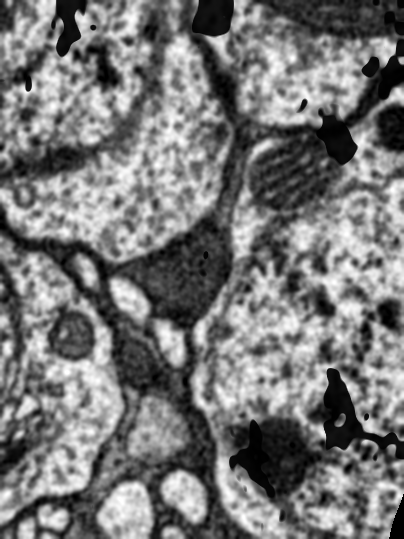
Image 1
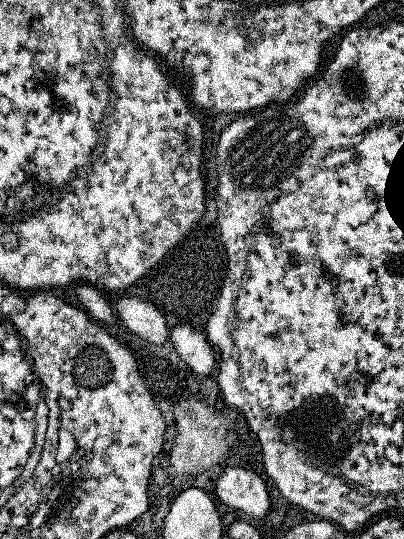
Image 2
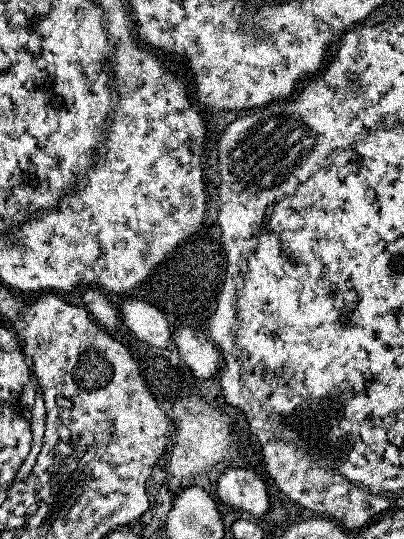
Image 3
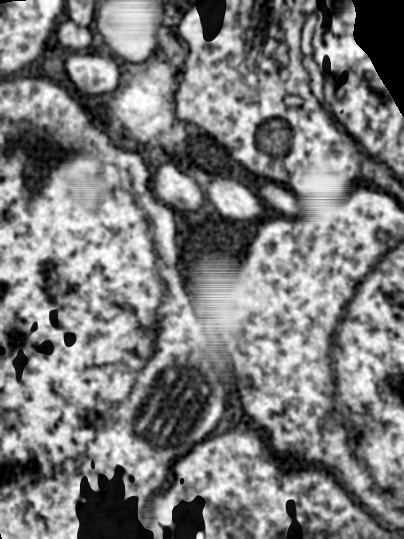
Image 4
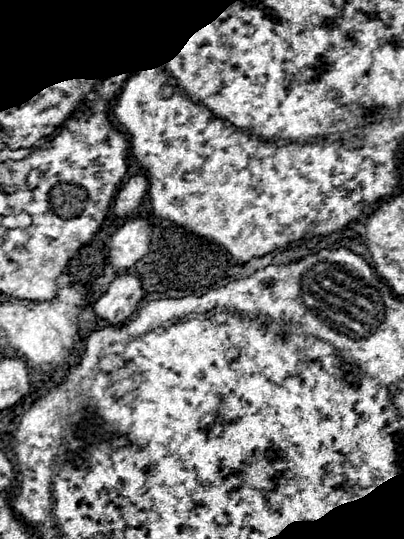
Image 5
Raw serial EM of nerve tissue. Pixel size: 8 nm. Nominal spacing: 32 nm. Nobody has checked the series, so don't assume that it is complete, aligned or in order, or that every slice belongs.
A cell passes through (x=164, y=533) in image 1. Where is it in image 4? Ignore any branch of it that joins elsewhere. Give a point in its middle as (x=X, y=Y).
(x=69, y=35)

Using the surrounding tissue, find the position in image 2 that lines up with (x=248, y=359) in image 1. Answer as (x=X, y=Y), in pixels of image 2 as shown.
(x=269, y=344)

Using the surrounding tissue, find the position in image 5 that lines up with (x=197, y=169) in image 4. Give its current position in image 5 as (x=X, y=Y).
(x=102, y=276)

